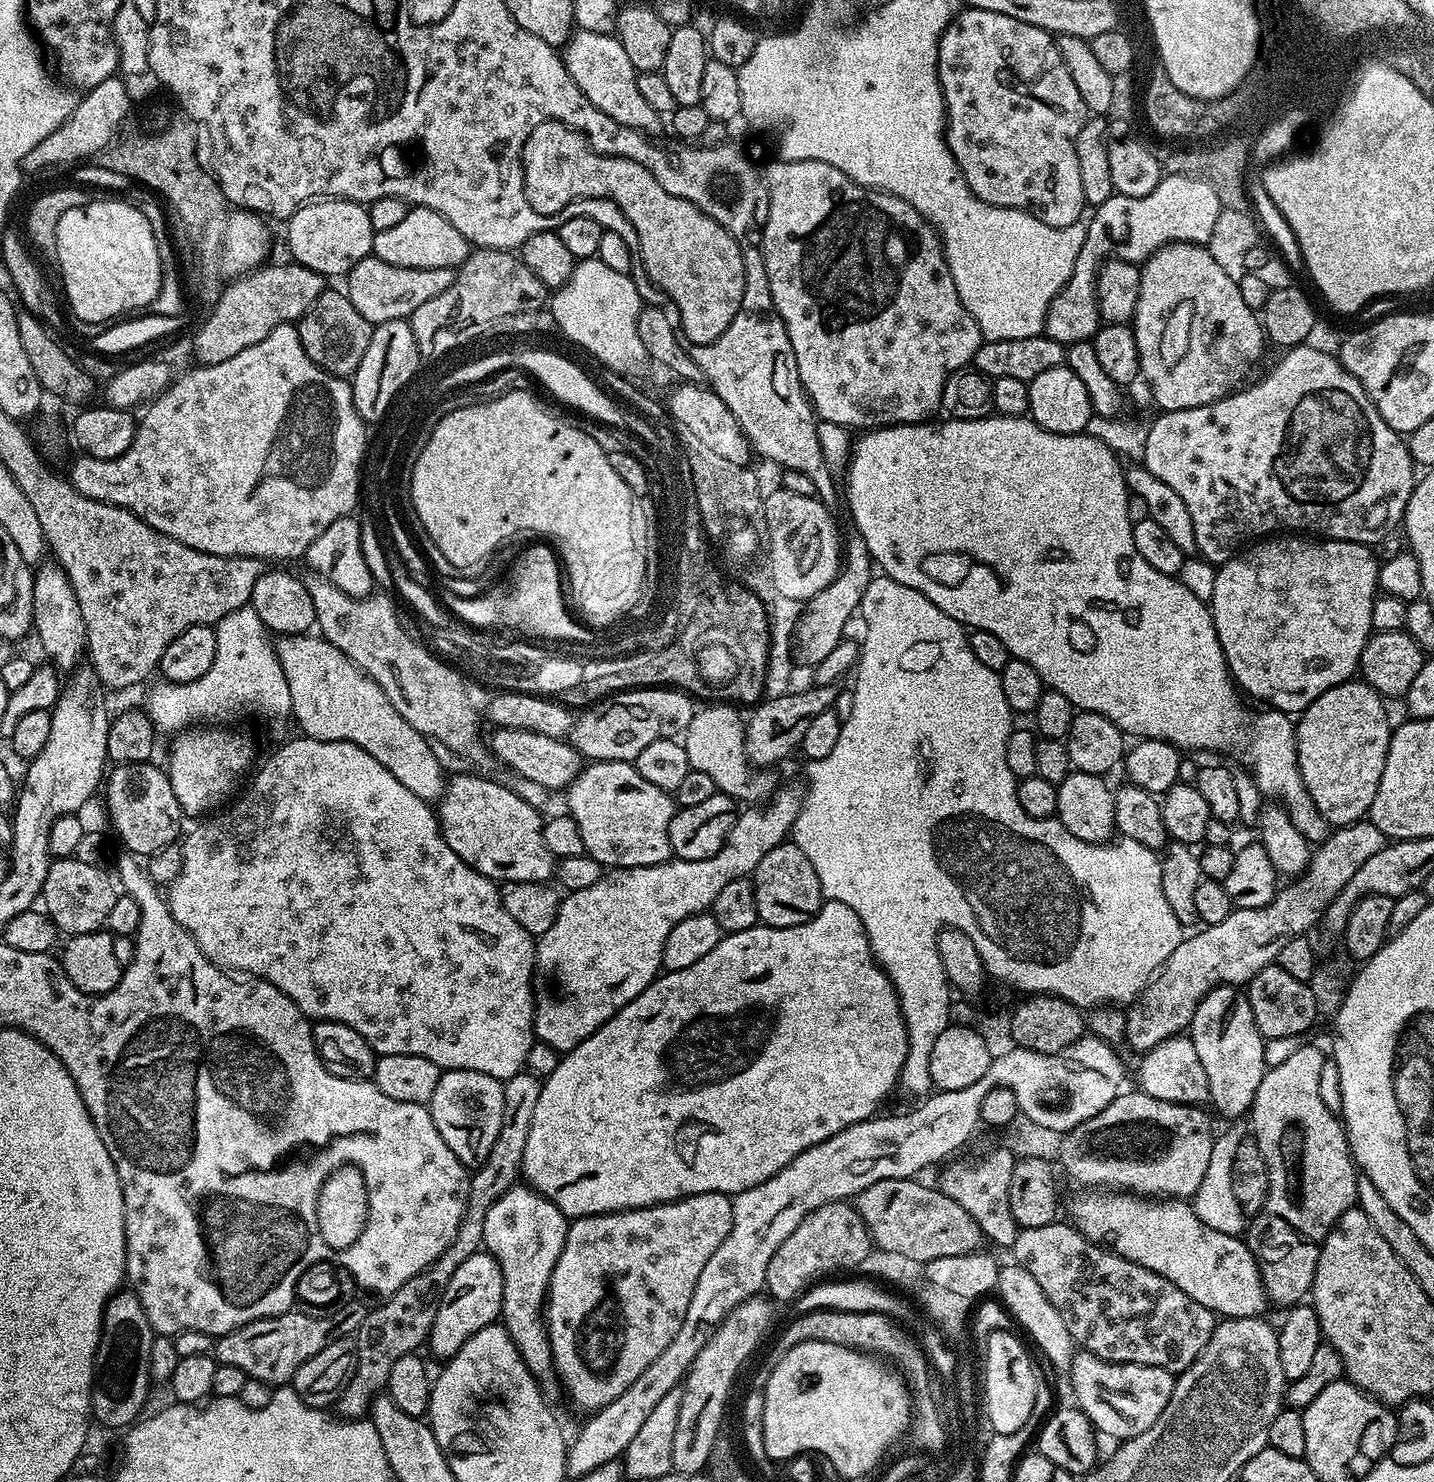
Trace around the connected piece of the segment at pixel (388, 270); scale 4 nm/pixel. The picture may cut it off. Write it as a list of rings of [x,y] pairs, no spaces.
[[[367,256],[348,271],[346,277],[346,294],[350,302],[354,302],[354,310],[362,314],[373,326],[391,320],[408,320],[422,302],[430,302],[430,298],[438,298],[450,282],[454,282],[456,269],[439,268],[438,270],[414,270],[406,266],[390,266],[390,262],[382,262],[377,256]]]

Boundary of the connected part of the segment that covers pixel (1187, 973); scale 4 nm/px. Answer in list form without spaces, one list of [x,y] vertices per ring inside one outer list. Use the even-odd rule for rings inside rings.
[[[1367,818],[1337,827],[1329,831],[1328,837],[1311,853],[1308,866],[1299,879],[1285,883],[1288,885],[1285,888],[1283,885],[1277,891],[1271,904],[1262,908],[1233,908],[1229,916],[1222,918],[1222,922],[1201,927],[1201,932],[1196,932],[1193,936],[1192,933],[1185,935],[1174,954],[1166,958],[1159,972],[1149,980],[1148,987],[1140,993],[1138,1002],[1127,1009],[1128,1021],[1124,1031],[1127,1047],[1132,1047],[1136,1054],[1143,1054],[1158,1046],[1158,1042],[1181,1035],[1191,1025],[1194,1010],[1210,990],[1214,990],[1219,984],[1247,985],[1248,981],[1254,978],[1254,974],[1258,974],[1258,970],[1262,970],[1267,964],[1275,964],[1278,950],[1282,950],[1282,946],[1286,946],[1290,938],[1308,936],[1311,928],[1321,923],[1322,913],[1328,903],[1343,890],[1350,878],[1354,878],[1354,873],[1365,864],[1366,858],[1378,854],[1378,850],[1382,850],[1385,843],[1382,830],[1378,830],[1378,826],[1374,826]]]

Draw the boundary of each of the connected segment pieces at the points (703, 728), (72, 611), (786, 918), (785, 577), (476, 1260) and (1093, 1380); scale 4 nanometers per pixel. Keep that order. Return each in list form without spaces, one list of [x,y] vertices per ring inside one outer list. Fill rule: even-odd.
[[[716,702],[713,708],[693,711],[692,721],[682,733],[682,743],[686,758],[690,758],[693,772],[710,774],[717,789],[723,795],[732,797],[737,802],[764,802],[777,791],[778,783],[768,770],[753,770],[744,753],[745,721],[735,712],[735,707],[724,702]],[[752,771],[752,772],[751,772]]]
[[[48,558],[35,569],[34,602],[32,603],[32,626],[34,636],[40,639],[40,648],[45,652],[47,663],[57,670],[72,670],[85,659],[88,647],[88,631],[78,610],[78,598],[70,578],[64,573],[62,565]]]
[[[794,843],[774,846],[774,850],[758,862],[750,879],[754,886],[754,902],[758,906],[758,921],[769,928],[802,926],[802,922],[813,920],[824,905],[824,891],[818,882],[818,874],[814,874],[810,858],[806,858]]]
[[[783,487],[764,496],[767,523],[766,552],[770,580],[777,595],[807,601],[826,589],[842,565],[842,540],[832,518],[831,509],[813,496],[788,491]]]
[[[486,1250],[474,1253],[458,1266],[446,1292],[439,1302],[438,1312],[428,1339],[433,1354],[447,1360],[461,1349],[475,1333],[495,1323],[502,1314],[502,1270],[497,1260]]]
[[[1080,1350],[1072,1357],[1066,1379],[1072,1383],[1076,1395],[1075,1407],[1086,1414],[1093,1428],[1101,1437],[1113,1436],[1123,1442],[1150,1430],[1158,1422],[1158,1414],[1166,1410],[1170,1394],[1176,1385],[1176,1376],[1158,1366],[1145,1364],[1112,1364],[1094,1354]]]

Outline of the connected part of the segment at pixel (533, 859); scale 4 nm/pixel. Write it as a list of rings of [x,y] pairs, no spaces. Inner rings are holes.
[[[456,774],[447,781],[445,794],[441,797],[438,806],[440,833],[444,835],[444,840],[450,846],[450,850],[454,850],[454,854],[458,854],[462,862],[466,862],[486,878],[497,882],[506,884],[538,882],[542,884],[551,881],[558,861],[550,854],[550,850],[546,850],[541,809],[530,806],[530,802],[518,798],[518,794],[509,790],[507,783],[499,784],[498,781],[487,780],[484,776],[468,775]]]

